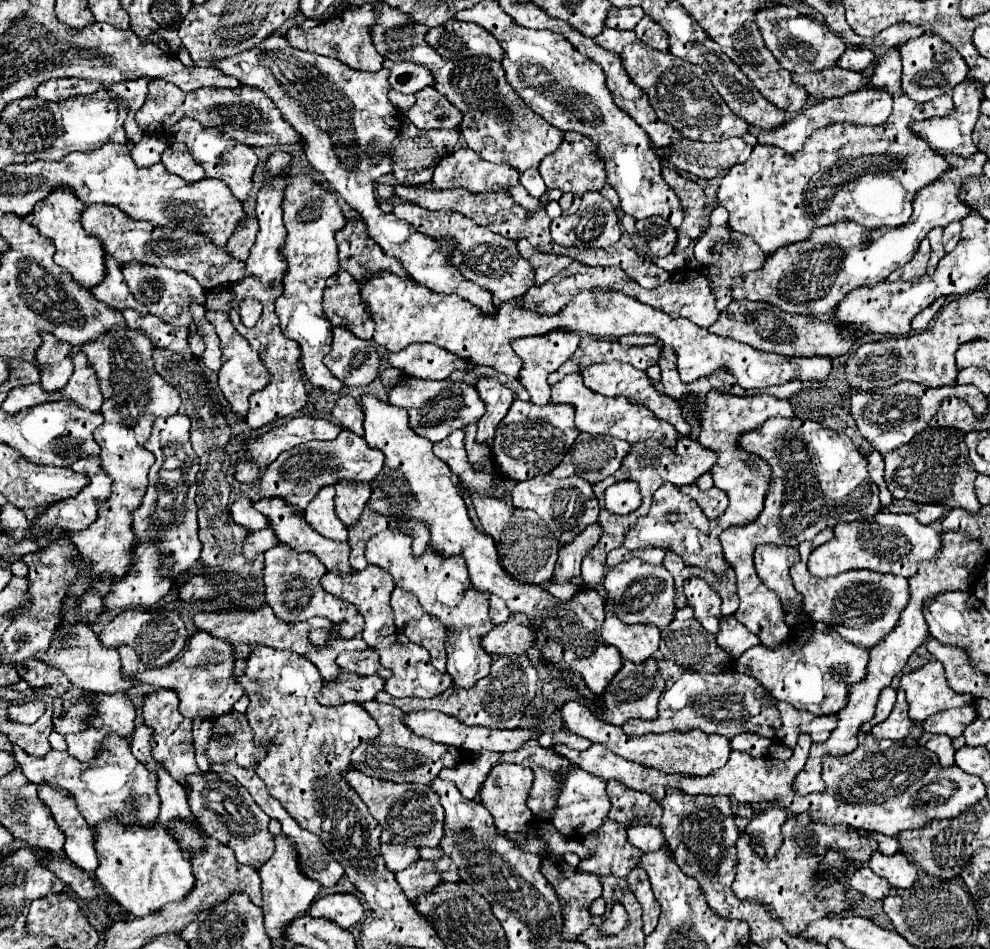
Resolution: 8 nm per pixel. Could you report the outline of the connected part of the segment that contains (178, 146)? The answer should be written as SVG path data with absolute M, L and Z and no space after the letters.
M182 142L170 144L164 150L162 162L168 168L168 172L172 172L172 174L176 174L176 176L180 176L180 178L184 178L188 182L196 182L196 180L206 178L204 168L198 162L194 162L194 158L190 156L188 148Z

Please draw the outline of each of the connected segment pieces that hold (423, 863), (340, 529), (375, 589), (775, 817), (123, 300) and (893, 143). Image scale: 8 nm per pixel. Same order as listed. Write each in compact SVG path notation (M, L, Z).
M416 860L406 870L396 872L396 880L408 900L416 900L422 892L432 890L436 884L442 882L440 870L430 860Z
M334 486L322 488L316 494L316 498L312 498L312 502L306 506L304 514L306 514L308 524L316 532L320 532L326 538L346 542L348 540L348 530L344 528L342 520L334 512L334 496L336 496Z
M368 566L360 572L350 572L350 574L326 572L322 576L322 586L326 592L330 592L342 600L348 600L350 604L354 604L362 612L362 616L366 620L362 636L368 642L368 646L374 648L384 636L394 634L396 626L394 626L394 616L392 616L392 608L390 608L390 594L394 590L394 582L386 570L382 570L378 566Z
M770 808L766 812L760 812L758 816L754 816L754 820L748 822L746 826L746 834L750 834L756 842L756 852L760 852L760 856L764 858L772 858L776 856L776 850L780 848L782 842L782 824L788 818L788 812L782 808Z
M104 256L106 258L106 276L102 280L102 284L98 284L92 294L108 304L110 308L114 310L122 310L122 308L134 308L138 312L146 312L144 304L136 302L132 292L128 290L126 286L126 280L122 276L122 270L120 270L120 264L116 264L116 260L112 260L110 256Z
M888 48L878 60L870 76L870 86L876 90L886 90L894 98L894 110L888 120L880 126L856 126L856 124L832 124L832 128L820 128L820 132L812 134L804 148L794 154L786 154L776 146L754 146L750 158L744 164L730 168L730 172L722 178L718 200L728 210L730 220L728 226L746 236L752 236L756 244L772 254L780 246L790 242L808 240L810 232L816 226L826 226L838 220L854 220L866 228L878 226L902 226L908 222L908 214L912 214L912 200L916 192L928 184L932 184L942 172L948 170L946 160L932 152L924 140L910 132L912 120L926 120L932 116L950 114L954 102L948 94L938 96L930 102L916 104L910 100L900 86L902 62L900 50Z

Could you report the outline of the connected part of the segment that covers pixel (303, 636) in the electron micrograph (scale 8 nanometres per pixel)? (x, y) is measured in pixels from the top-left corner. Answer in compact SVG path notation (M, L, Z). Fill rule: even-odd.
M264 606L256 612L250 612L250 610L226 610L226 612L202 612L202 614L196 614L194 616L194 624L198 630L204 630L208 632L210 636L214 638L220 638L220 640L228 640L236 646L236 664L234 664L234 674L240 676L240 672L244 672L244 664L246 664L246 658L250 656L250 652L258 646L270 646L270 648L282 648L282 650L292 650L304 658L308 658L322 674L324 682L334 682L338 680L338 674L340 674L340 668L338 664L334 662L336 656L342 652L342 646L340 646L340 640L338 634L332 634L330 638L330 646L328 648L318 648L314 646L310 640L308 640L308 630L310 628L330 628L332 622L328 622L326 618L310 618L306 622L298 622L298 624L292 624L292 622L284 622L280 618L274 616L272 608Z

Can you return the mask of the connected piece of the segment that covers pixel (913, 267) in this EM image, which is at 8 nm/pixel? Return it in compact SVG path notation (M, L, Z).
M924 238L924 240L920 242L920 248L918 248L918 252L914 254L912 262L908 262L906 266L894 270L894 272L886 278L886 282L896 282L896 280L916 280L916 278L924 276L924 274L926 274L928 258L930 258L930 242L928 242L928 238Z

